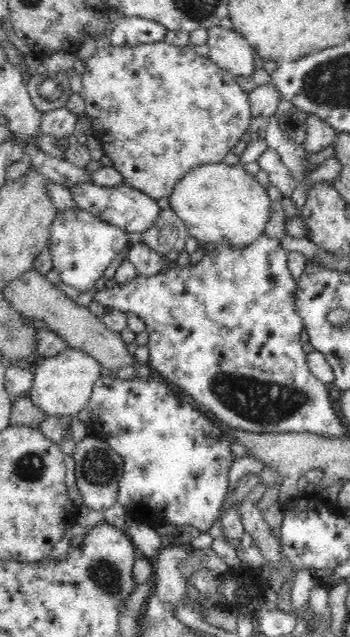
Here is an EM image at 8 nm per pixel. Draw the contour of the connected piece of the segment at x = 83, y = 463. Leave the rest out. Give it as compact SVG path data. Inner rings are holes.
M87 435L75 444L73 452L76 485L83 504L93 511L105 512L117 502L120 477L123 473L123 460L113 448L100 437Z

